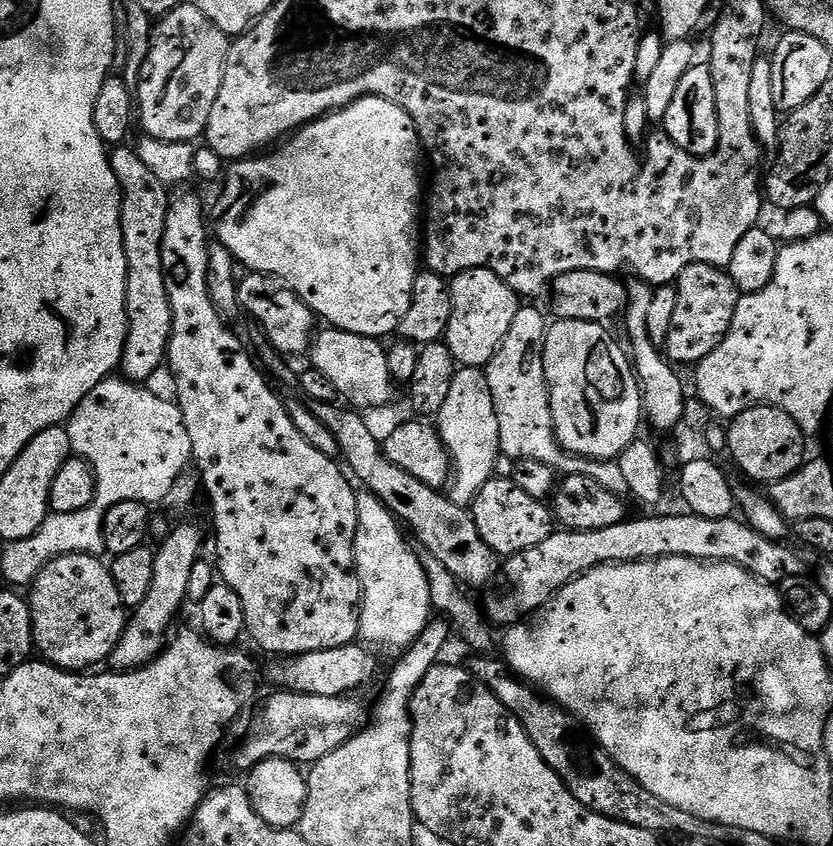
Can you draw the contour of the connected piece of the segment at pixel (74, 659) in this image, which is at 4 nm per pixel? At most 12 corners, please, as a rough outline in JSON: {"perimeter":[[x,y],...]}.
{"perimeter":[[81,552],[30,585],[34,648],[79,673],[130,619],[111,567]]}

